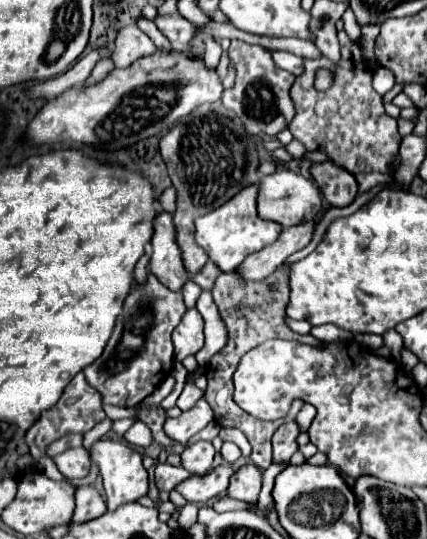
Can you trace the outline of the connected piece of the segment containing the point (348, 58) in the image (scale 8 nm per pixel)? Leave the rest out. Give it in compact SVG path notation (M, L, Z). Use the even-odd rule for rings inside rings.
M340 31L340 33L338 33L338 39L340 39L340 47L342 47L342 49L340 49L340 51L342 51L342 61L340 61L338 69L336 69L336 67L332 69L332 63L330 63L326 57L322 57L320 61L304 61L304 67L306 67L306 69L304 69L304 73L302 73L302 75L294 81L294 85L292 85L292 89L290 89L290 95L292 95L294 103L296 103L296 115L294 115L294 119L290 121L288 129L290 129L290 133L292 133L296 139L300 139L300 141L308 147L308 151L316 151L316 149L326 151L326 153L334 159L334 163L336 163L338 167L344 167L348 173L352 173L352 175L356 177L356 181L358 181L358 193L366 193L366 191L370 191L370 189L372 189L372 187L376 187L376 185L390 185L390 183L394 183L394 169L392 169L392 163L394 163L394 159L398 157L398 149L400 149L400 141L402 141L402 137L400 137L400 133L398 133L396 121L394 121L394 119L390 119L390 115L386 115L384 105L382 105L382 97L380 97L374 89L372 89L372 73L366 69L366 65L364 65L364 61L362 61L360 47L358 47L356 43L352 43L344 31ZM318 69L332 69L334 85L332 85L330 89L326 89L326 91L318 91L318 89L314 87L314 79L316 79Z

